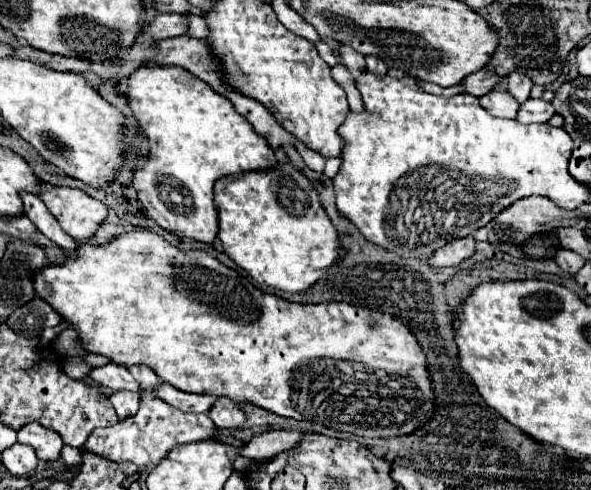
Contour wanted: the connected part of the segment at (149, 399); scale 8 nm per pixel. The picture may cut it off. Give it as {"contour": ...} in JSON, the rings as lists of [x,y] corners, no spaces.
{"contour":[[[132,366],[128,368],[134,380],[140,384],[140,408],[134,416],[120,420],[112,428],[98,428],[92,432],[92,436],[86,440],[86,450],[112,460],[112,462],[134,462],[140,468],[154,468],[158,466],[166,454],[180,444],[204,440],[214,434],[214,424],[208,418],[208,414],[188,414],[180,412],[178,408],[172,408],[172,404],[160,400],[154,396],[156,390],[156,374],[146,366]]]}

